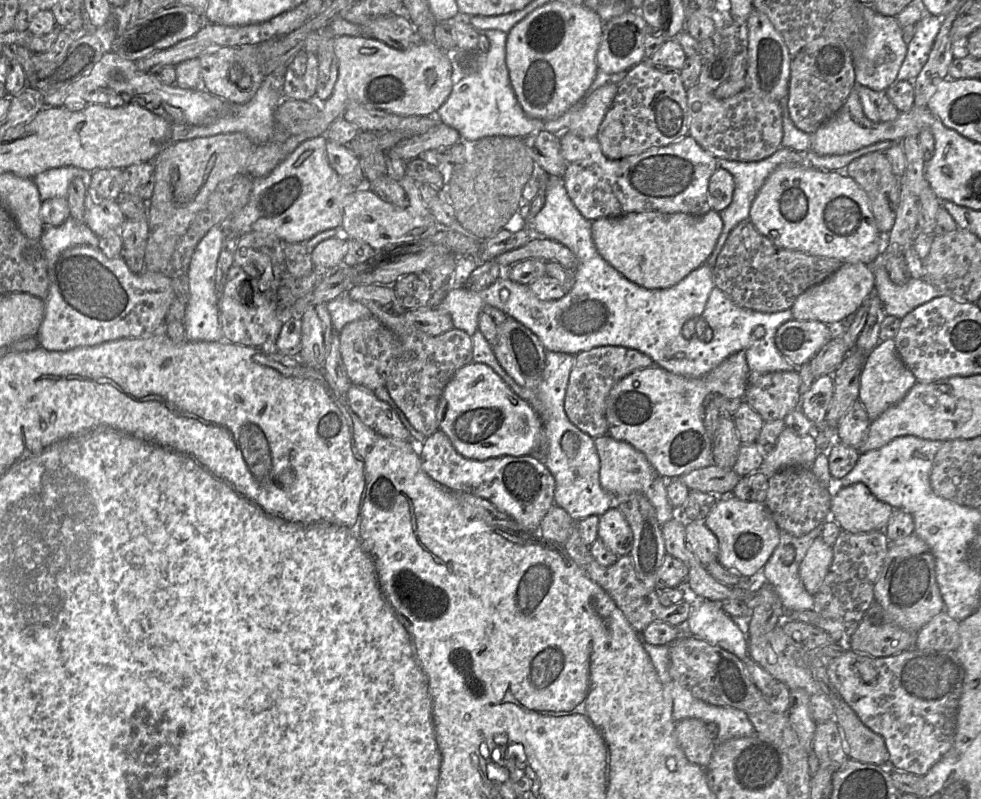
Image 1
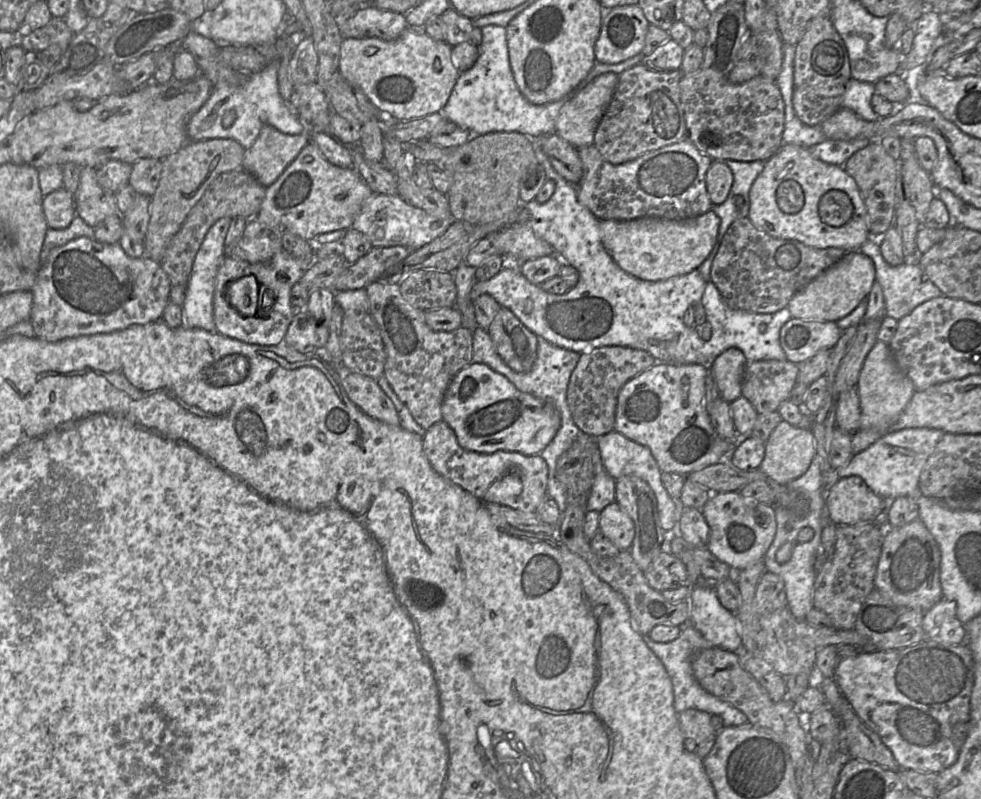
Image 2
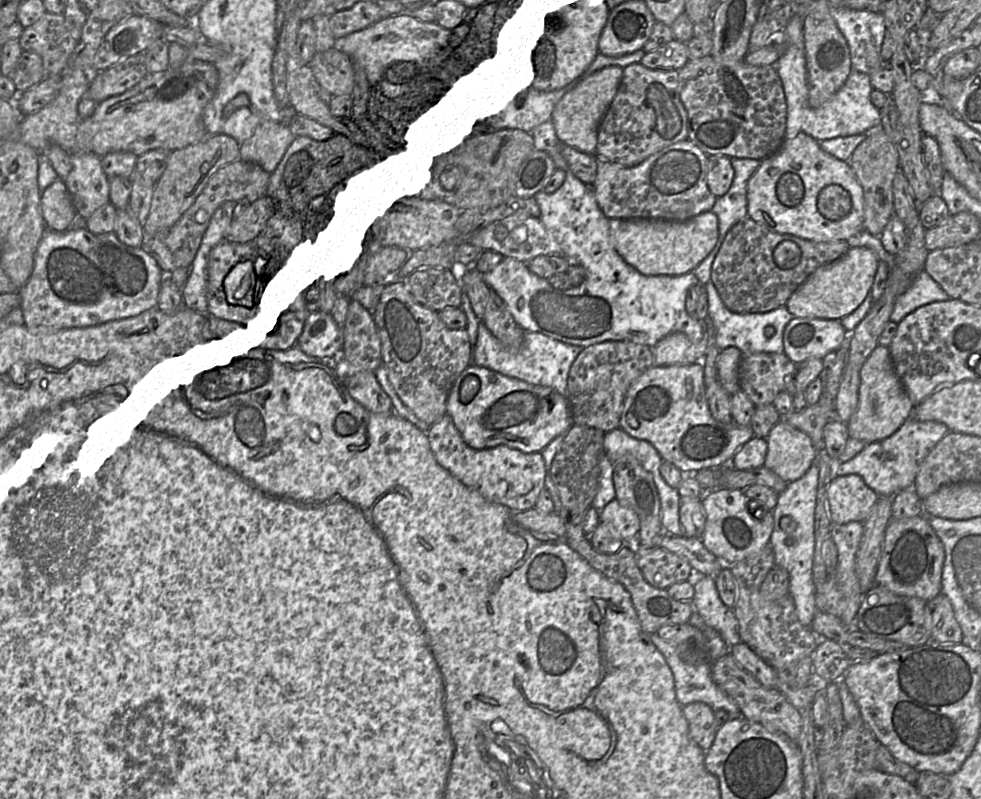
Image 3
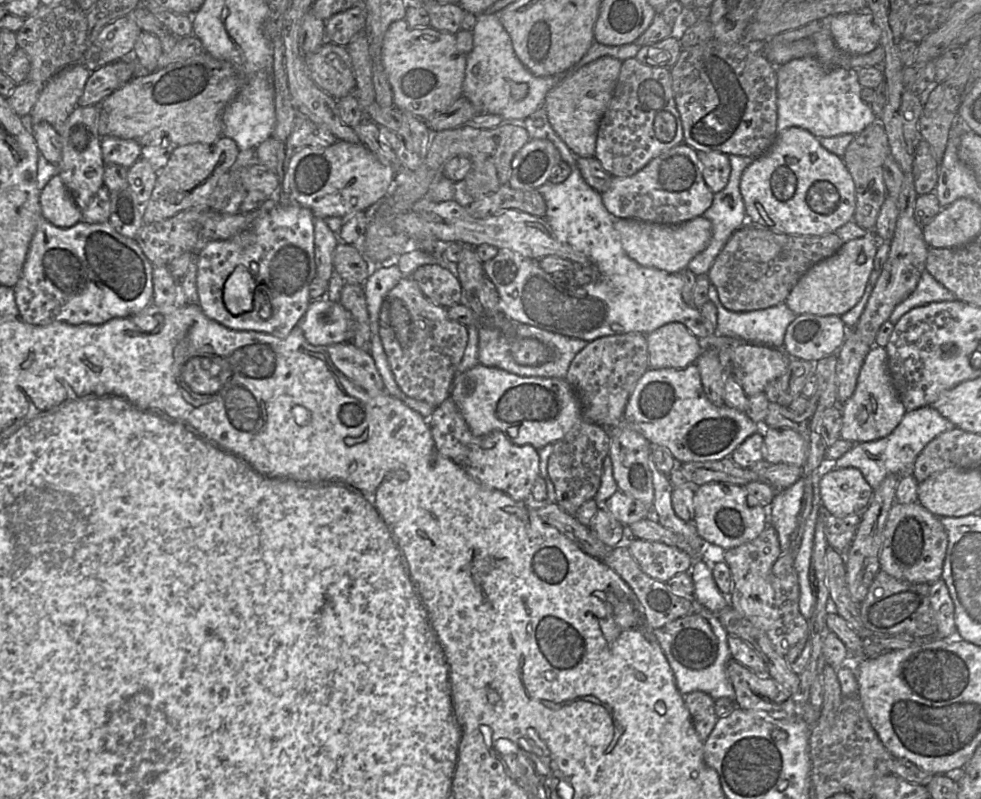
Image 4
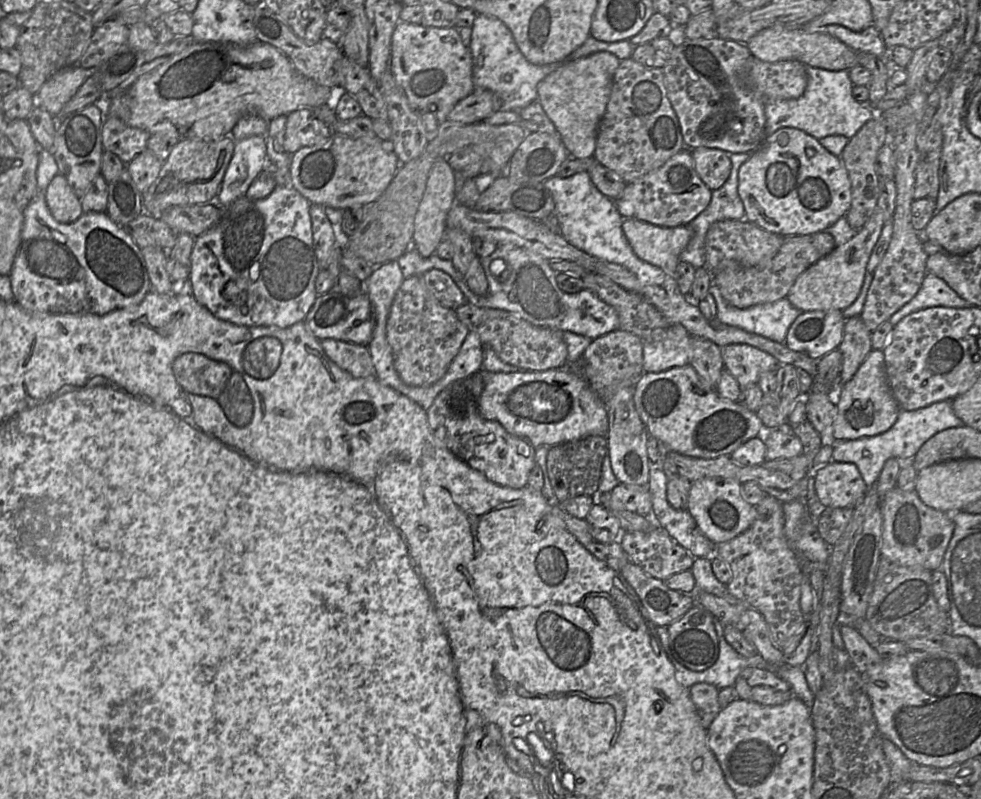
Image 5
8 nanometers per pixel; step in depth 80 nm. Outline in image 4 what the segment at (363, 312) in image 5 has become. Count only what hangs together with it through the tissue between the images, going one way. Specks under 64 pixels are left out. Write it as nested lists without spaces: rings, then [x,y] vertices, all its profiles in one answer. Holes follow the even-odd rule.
[[[327,297],[312,300],[297,325],[313,346],[350,342],[354,335],[351,313],[340,302],[330,301]]]

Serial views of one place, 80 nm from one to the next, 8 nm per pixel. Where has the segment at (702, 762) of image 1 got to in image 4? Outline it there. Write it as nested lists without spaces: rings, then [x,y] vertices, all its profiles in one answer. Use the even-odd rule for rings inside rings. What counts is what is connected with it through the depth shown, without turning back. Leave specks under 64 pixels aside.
[[[693,691],[684,696],[684,702],[698,737],[705,742],[718,719],[715,700],[703,691]]]

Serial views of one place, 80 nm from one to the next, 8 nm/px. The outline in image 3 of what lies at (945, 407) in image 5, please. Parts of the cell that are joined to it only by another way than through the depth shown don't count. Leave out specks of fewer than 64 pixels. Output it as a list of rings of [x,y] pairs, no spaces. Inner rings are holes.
[[[909,417],[891,436],[866,444],[850,460],[835,463],[835,475],[859,475],[879,496],[893,497],[899,491],[914,486],[922,461],[948,432],[950,430],[943,423]]]

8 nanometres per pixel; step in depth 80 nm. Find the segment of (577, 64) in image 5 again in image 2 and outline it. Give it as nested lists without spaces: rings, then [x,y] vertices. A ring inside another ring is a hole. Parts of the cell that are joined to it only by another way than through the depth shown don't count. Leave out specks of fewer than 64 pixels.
[[[607,72],[570,95],[557,117],[556,133],[575,148],[593,145],[596,130],[613,99],[618,80],[618,74]]]

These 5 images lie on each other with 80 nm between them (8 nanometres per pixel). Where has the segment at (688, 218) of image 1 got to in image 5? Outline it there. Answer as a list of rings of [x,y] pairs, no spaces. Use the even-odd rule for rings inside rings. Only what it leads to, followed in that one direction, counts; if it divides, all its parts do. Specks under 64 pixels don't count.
[[[626,218],[622,221],[623,233],[634,253],[643,261],[674,275],[679,256],[693,237],[689,225],[661,227]]]

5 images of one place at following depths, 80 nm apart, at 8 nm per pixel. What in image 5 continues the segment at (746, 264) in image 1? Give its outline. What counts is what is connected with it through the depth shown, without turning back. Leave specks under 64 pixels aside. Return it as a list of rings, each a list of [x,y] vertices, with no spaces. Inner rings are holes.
[[[826,231],[787,236],[777,254],[764,268],[746,267],[734,260],[724,260],[711,271],[711,284],[719,288],[728,304],[740,309],[772,303],[787,297],[797,278],[836,247],[833,236]]]

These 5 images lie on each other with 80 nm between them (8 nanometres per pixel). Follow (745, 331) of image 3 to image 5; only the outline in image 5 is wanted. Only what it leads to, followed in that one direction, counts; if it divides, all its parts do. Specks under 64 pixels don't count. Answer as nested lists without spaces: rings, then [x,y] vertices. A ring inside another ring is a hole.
[[[715,284],[710,285],[708,293],[716,302],[717,321],[779,343],[785,343],[789,327],[803,313],[794,307],[787,297],[740,309],[728,304]]]

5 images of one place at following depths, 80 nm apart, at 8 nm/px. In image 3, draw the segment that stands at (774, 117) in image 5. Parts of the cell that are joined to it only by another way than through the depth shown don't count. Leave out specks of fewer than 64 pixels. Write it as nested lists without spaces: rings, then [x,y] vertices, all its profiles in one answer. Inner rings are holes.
[[[793,15],[788,21],[784,33],[785,47],[775,63],[775,69],[781,80],[786,98],[785,139],[792,139],[799,133],[805,133],[817,141],[823,141],[837,137],[868,134],[879,129],[879,109],[874,107],[870,100],[870,94],[873,90],[870,76],[859,71],[851,70],[844,85],[822,106],[812,108],[809,105],[803,18],[799,15]]]

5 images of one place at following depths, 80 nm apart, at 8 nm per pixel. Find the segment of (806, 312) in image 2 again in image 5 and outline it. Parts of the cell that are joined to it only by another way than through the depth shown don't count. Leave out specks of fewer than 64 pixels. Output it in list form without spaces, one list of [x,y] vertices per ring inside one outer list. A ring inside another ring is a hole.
[[[876,207],[868,221],[850,240],[837,246],[831,253],[811,265],[797,278],[787,295],[790,303],[802,312],[843,311],[848,308],[860,293],[869,257],[880,237],[883,225],[883,215]]]

